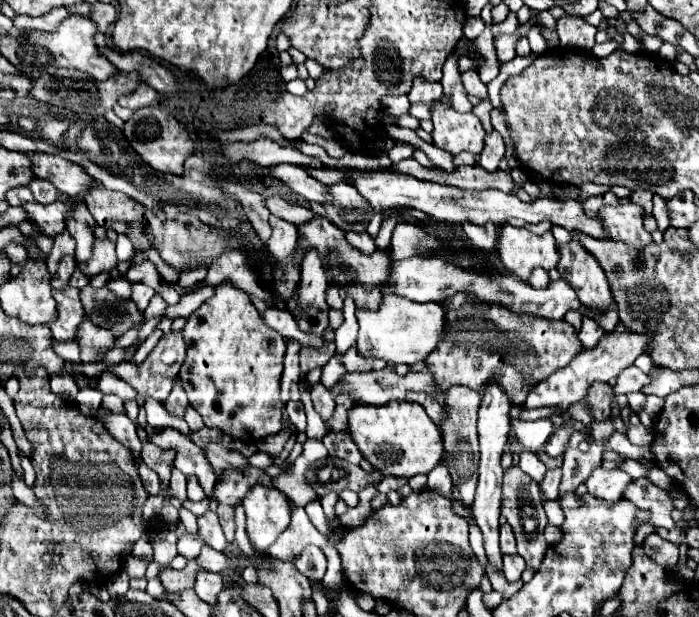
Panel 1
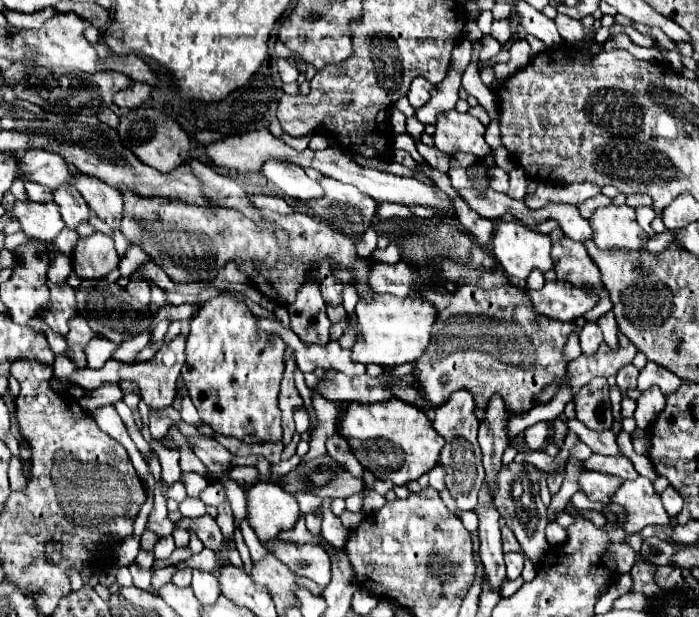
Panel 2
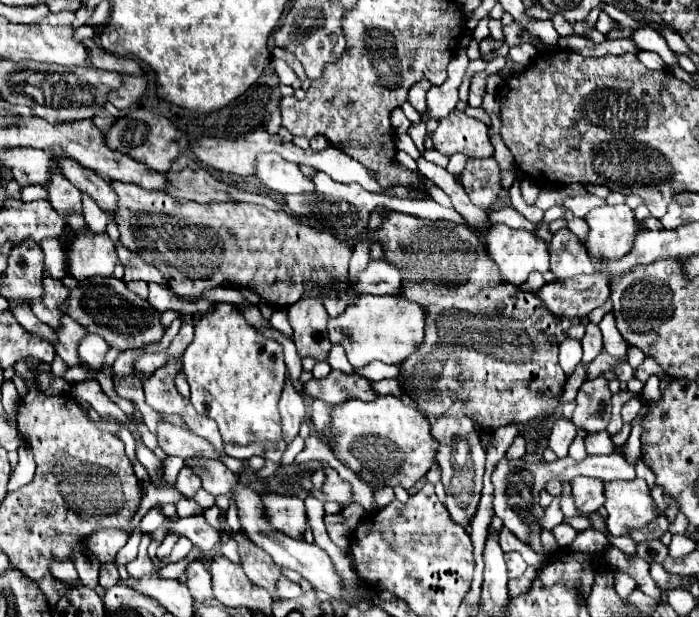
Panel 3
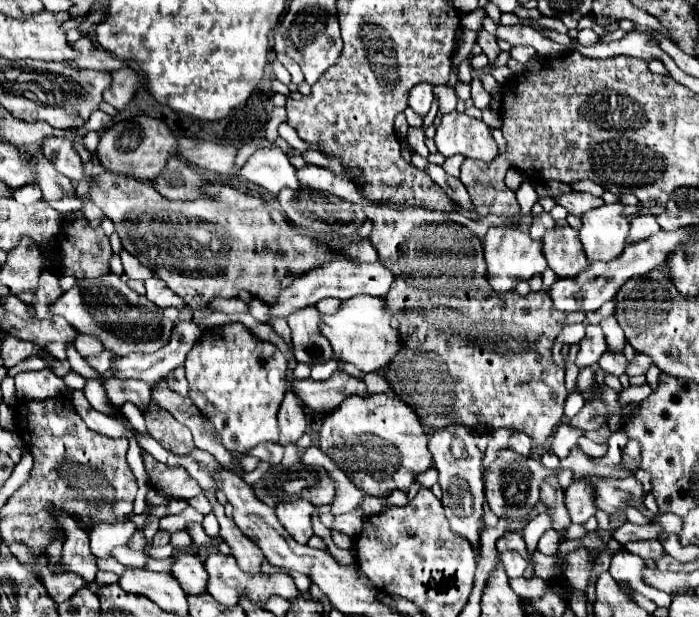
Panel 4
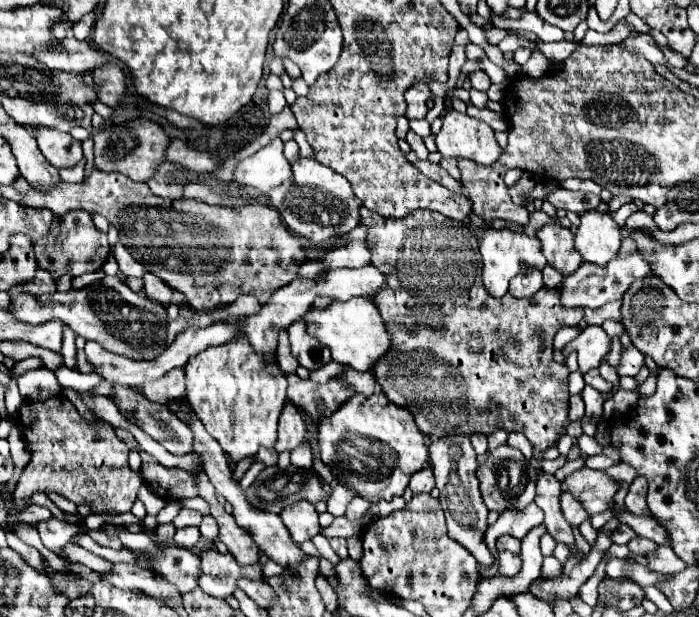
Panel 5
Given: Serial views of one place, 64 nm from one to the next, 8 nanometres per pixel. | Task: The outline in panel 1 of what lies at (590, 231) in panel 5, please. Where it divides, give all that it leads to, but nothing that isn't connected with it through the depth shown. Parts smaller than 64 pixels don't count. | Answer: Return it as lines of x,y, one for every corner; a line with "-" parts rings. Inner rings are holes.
626,202
612,208
604,208
604,212
600,212
600,218
604,220
604,226
608,228
612,240
620,240
628,246
642,248
652,242
652,236
646,232
642,224
642,212
644,208
640,204

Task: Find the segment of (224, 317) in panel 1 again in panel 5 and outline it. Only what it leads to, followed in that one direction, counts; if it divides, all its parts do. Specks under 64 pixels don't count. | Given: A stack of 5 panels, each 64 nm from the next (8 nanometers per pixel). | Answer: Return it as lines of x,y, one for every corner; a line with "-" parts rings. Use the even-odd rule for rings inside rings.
244,332
222,346
208,346
186,364
186,398
204,428
232,460
254,456
260,446
274,448
276,424
286,402
286,376
278,362
264,362

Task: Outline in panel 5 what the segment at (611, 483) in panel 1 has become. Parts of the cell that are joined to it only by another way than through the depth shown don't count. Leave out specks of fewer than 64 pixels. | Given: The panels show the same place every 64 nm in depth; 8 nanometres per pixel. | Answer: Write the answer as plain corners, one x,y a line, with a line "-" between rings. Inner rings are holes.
564,492
562,498
560,498
560,504
562,504
562,512
566,516
566,520
572,524
572,526
580,526
584,520
588,520
588,512
584,510
582,502
576,500
576,496
572,492

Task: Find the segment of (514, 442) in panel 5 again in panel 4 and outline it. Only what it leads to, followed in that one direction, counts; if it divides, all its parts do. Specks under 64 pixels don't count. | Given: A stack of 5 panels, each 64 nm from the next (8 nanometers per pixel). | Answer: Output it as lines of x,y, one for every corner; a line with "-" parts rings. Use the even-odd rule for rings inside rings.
514,432
510,438
510,449
522,456
529,456
531,451
531,438
523,432

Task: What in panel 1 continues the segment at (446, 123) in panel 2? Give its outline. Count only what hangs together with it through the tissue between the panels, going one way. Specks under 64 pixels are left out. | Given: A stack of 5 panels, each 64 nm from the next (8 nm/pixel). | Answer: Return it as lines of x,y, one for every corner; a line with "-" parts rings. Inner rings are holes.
434,102
430,108
432,122
434,122
434,146
450,152
450,154
460,154
462,150
480,154
484,148
484,128
472,112
460,114
454,108

